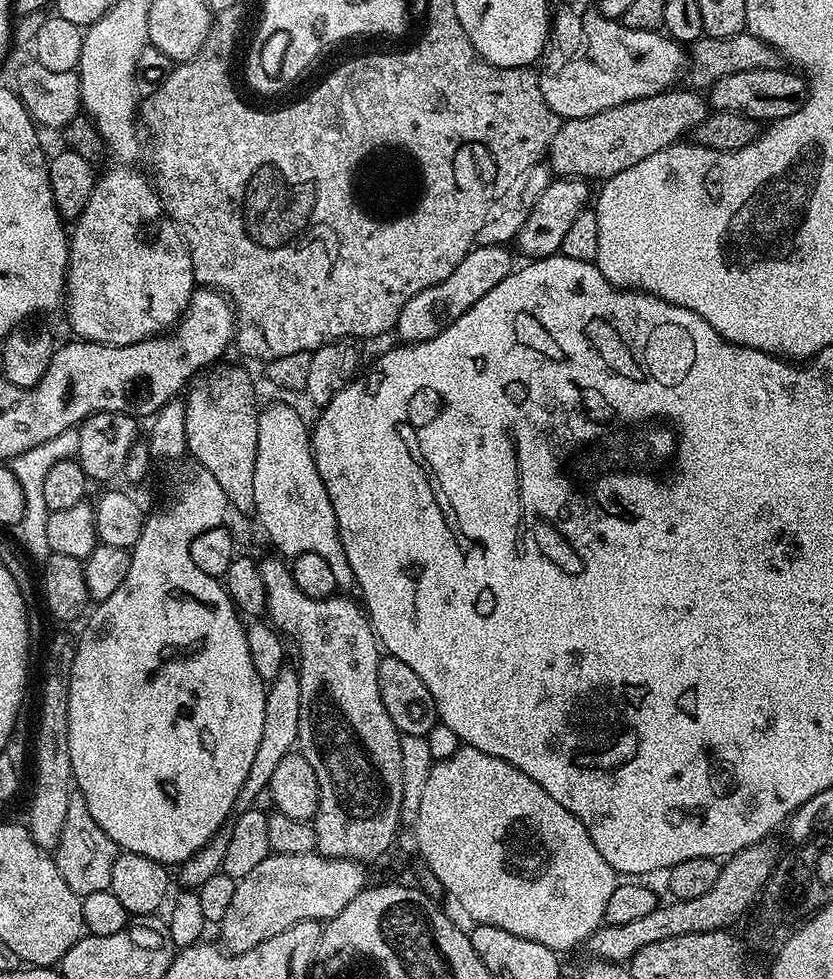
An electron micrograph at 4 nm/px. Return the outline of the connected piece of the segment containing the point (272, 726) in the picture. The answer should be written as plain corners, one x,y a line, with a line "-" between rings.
285,666
267,685
264,693
266,710
262,718
262,738
258,742
258,751
254,753
254,763
250,765
250,774
242,786
244,796
238,794
237,800
244,800
244,804
252,804
257,793
268,788
270,778
274,774
274,766
288,752
297,747
300,738
300,711
302,710
302,686
300,673
295,667

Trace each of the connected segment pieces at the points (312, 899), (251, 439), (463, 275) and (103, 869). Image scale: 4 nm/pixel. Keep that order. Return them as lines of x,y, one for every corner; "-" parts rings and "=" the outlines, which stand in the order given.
272,852
246,878
236,881
234,899
226,914
218,921
223,947
227,951
254,950
258,942
282,934
294,922
303,920
333,920
354,900
356,895
369,887
368,872
363,863
321,856
319,852
306,854
278,854
=
217,365
214,369
199,373
190,383
184,398
186,410
186,442
187,453
194,456
193,460
199,467
204,468
208,473
214,475
219,486
221,486
223,493
226,494
229,509
229,519
233,520
238,528
242,528
246,524
246,515
250,516
255,513
254,508
254,465
257,462
257,442
258,442
258,416
260,409
260,402
256,398
256,390
252,382
249,372
240,366
222,366
=
503,244
473,247
472,251
466,254
466,258
462,258
462,262
454,266
454,274
450,274
450,278
414,294
414,298
410,298
410,302
402,306
402,314
398,314
394,329
395,335
400,335
401,341
415,342
442,334
446,326
462,318
462,314
466,314
466,310
470,310
470,306
478,302
478,298
486,298
486,294
490,294
490,290
494,290
494,286
498,286
502,278
514,271
511,251
513,252
511,247
=
73,794
66,806
66,822
60,840
54,849
54,859
62,878
66,878
66,886
81,898
109,891
110,873
114,871
117,855
116,843
98,822
94,822
94,814
90,814
90,806
86,806
83,796

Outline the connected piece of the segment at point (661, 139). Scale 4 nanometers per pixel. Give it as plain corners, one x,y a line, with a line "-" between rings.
676,91
638,98
586,118
564,120
546,153
551,171
560,178
603,182
622,170
630,170
630,166
638,166
642,158
650,158
650,154
683,141
687,132
695,133
696,127
707,120
710,105
699,91

